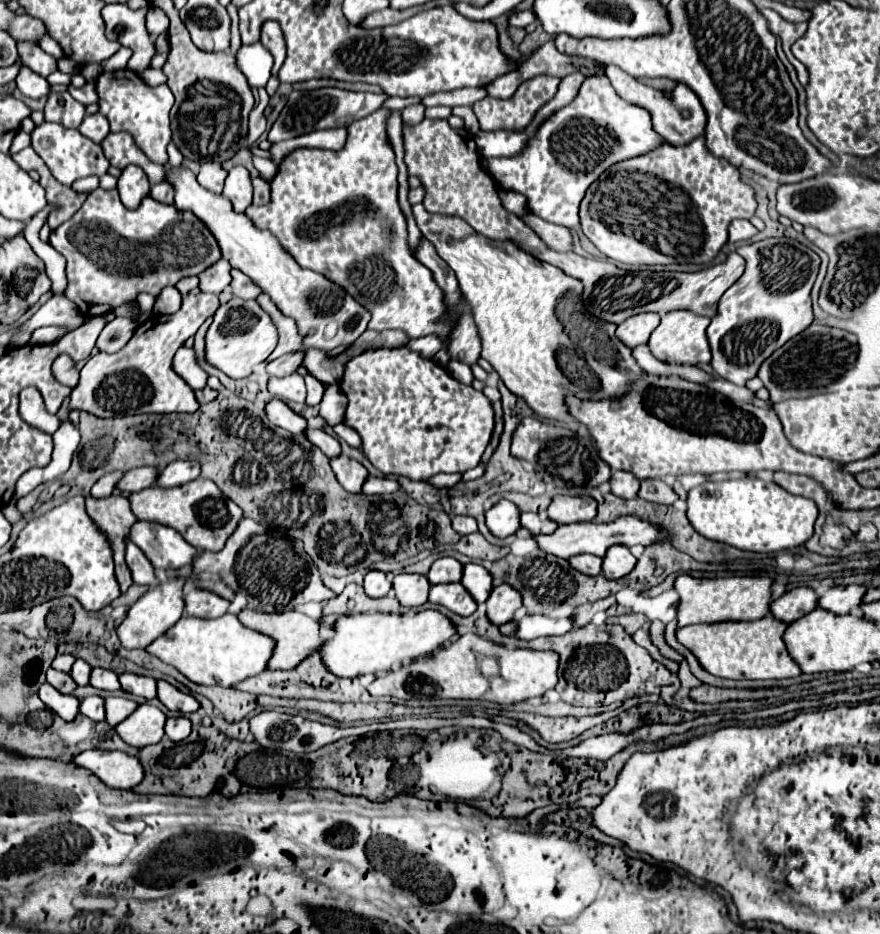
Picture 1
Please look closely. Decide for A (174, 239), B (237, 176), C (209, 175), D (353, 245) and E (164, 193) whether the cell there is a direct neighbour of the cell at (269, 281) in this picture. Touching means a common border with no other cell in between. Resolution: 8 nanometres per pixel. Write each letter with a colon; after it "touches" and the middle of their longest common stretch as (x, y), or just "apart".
A: touches (205, 226)
B: touches (231, 204)
C: touches (206, 188)
D: touches (310, 268)
E: touches (174, 190)

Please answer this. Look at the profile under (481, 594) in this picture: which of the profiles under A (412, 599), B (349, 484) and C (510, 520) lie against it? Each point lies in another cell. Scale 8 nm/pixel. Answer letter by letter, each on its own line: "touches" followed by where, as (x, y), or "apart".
A: apart
B: apart
C: apart

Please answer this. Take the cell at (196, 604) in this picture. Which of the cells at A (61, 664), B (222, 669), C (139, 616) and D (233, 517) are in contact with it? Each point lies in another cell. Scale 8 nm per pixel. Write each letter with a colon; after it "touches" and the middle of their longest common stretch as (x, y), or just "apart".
A: apart
B: touches (205, 618)
C: touches (184, 604)
D: apart

